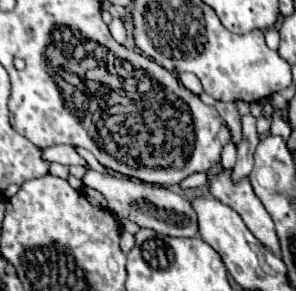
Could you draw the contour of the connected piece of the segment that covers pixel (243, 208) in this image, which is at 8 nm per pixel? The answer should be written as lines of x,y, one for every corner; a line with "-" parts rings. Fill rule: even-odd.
223,169
209,177
209,193
221,203
235,209
245,221
247,229
275,255
279,255
279,239
275,235
275,225
259,197
255,195
251,181
231,181
231,169

